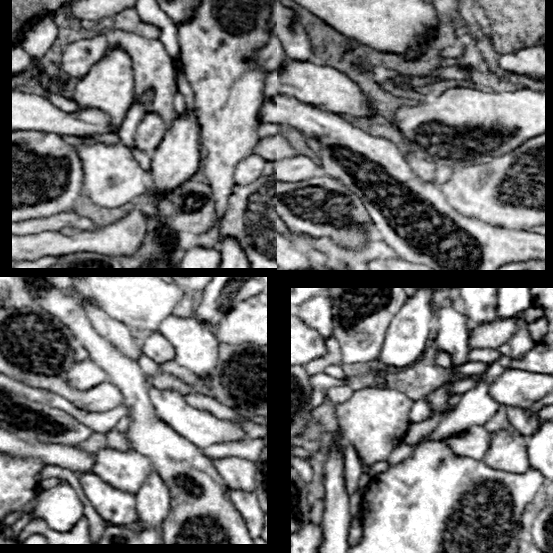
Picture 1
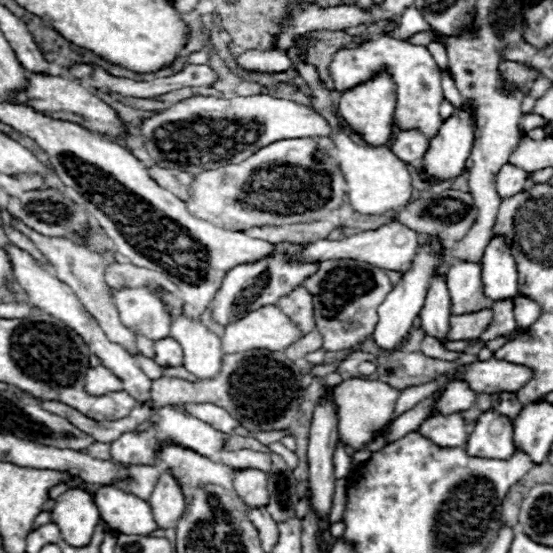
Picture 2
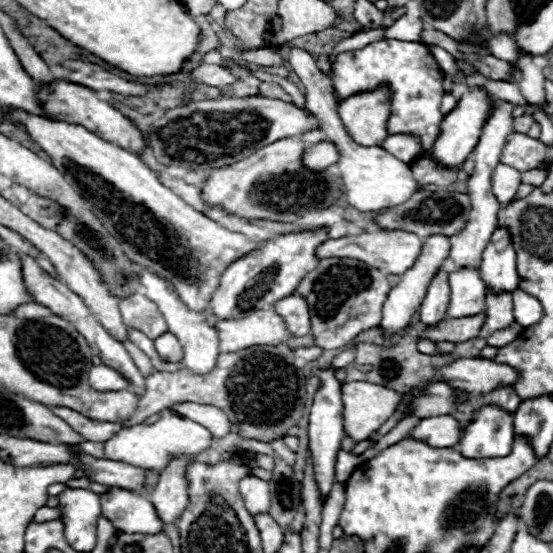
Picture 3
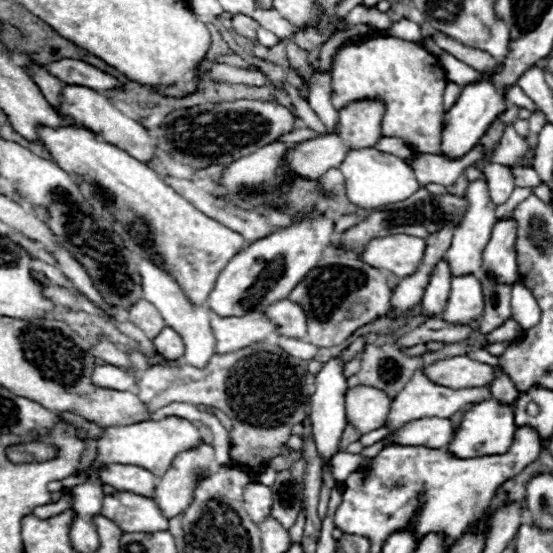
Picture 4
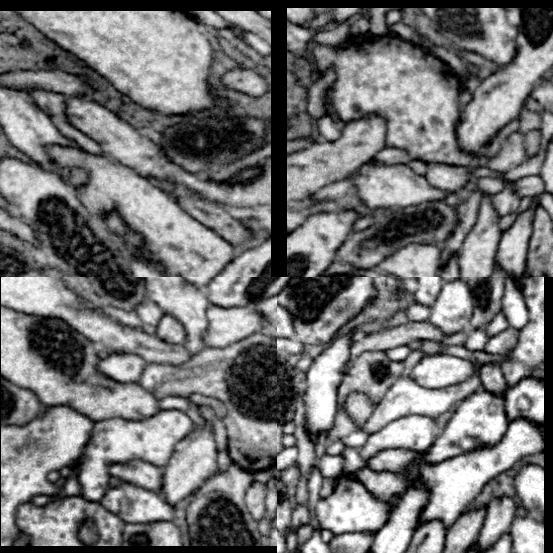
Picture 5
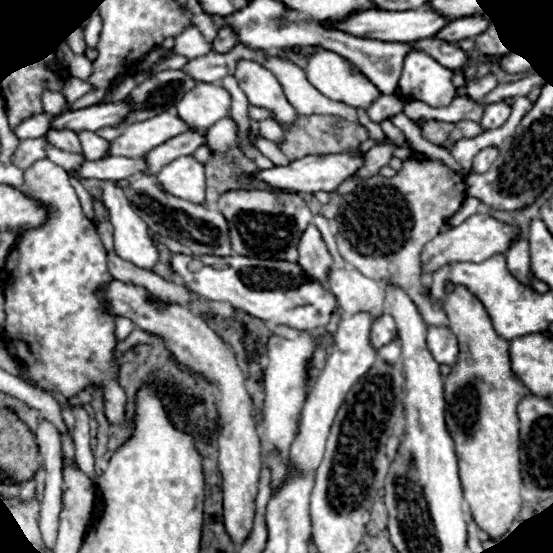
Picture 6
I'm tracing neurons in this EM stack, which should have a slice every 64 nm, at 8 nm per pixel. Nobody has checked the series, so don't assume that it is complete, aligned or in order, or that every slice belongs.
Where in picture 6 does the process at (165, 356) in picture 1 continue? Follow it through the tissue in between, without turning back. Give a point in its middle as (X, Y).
(384, 329)

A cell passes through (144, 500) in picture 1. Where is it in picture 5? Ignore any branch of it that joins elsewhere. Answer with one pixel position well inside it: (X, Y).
(194, 459)

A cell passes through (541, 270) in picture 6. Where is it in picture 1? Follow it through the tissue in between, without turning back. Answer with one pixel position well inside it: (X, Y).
(117, 507)

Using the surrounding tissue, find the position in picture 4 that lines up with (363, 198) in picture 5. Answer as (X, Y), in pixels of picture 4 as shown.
(353, 190)

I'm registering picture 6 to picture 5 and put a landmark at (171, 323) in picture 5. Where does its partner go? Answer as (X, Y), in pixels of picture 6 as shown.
(381, 332)

